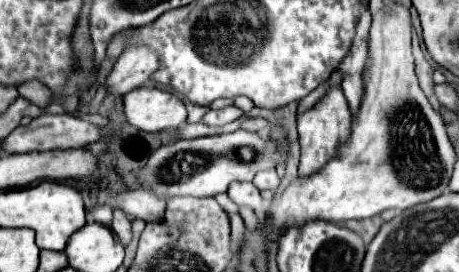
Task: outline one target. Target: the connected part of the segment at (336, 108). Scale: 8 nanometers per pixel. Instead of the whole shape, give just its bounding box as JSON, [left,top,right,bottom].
[298,86,352,176]

